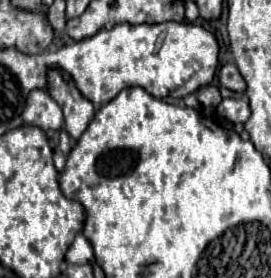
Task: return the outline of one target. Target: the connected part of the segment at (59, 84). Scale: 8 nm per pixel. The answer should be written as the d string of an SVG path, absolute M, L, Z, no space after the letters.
M58 70L50 72L50 96L64 110L64 128L76 142L96 114L92 102L82 98L74 82L70 82L70 78Z

